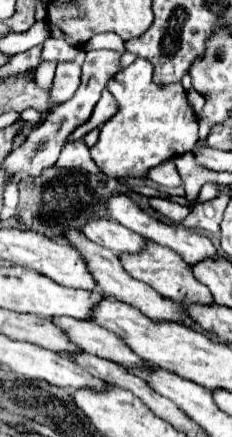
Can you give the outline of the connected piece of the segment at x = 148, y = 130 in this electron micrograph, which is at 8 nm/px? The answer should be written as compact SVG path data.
M134 61L130 67L116 73L112 77L112 81L108 81L108 91L118 101L118 111L102 125L100 139L90 149L92 159L102 169L102 173L106 173L108 177L114 177L114 179L118 179L118 177L144 179L152 167L156 167L156 165L160 165L168 159L174 159L182 153L192 151L194 145L198 143L198 119L196 119L192 107L186 101L186 91L182 89L182 85L158 87L152 81L152 71L154 71L154 67L152 67L150 61Z

